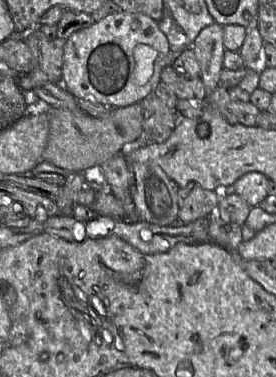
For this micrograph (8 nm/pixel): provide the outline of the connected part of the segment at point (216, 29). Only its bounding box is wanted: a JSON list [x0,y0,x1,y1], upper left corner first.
[192,22,223,98]

